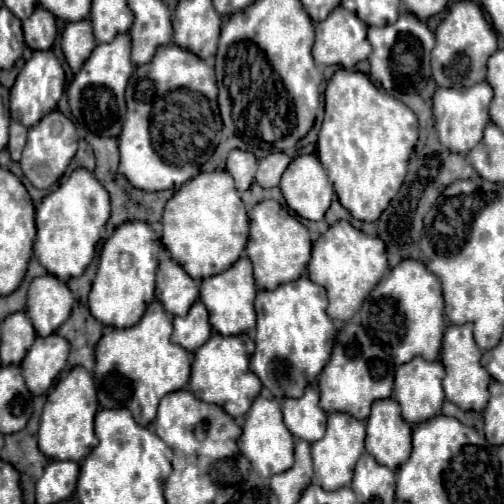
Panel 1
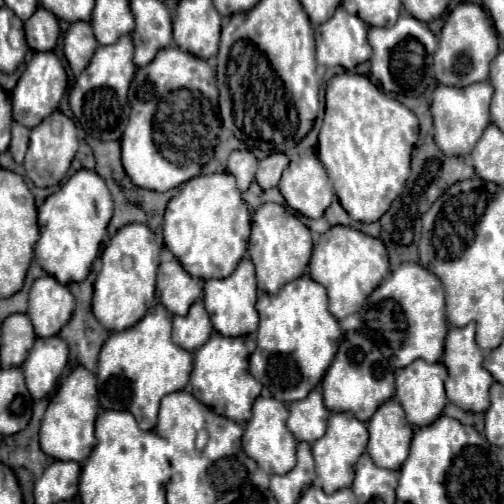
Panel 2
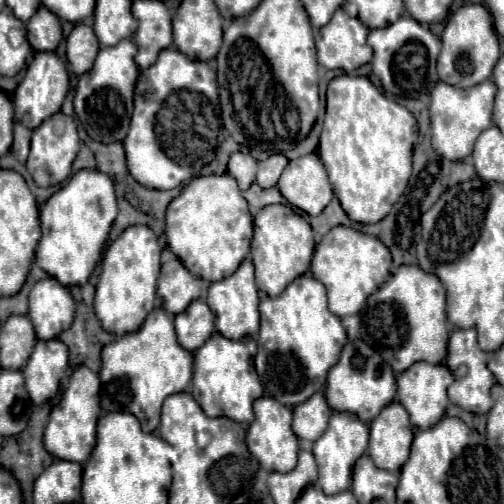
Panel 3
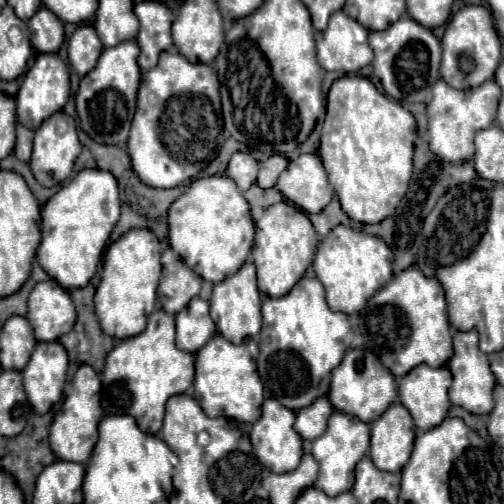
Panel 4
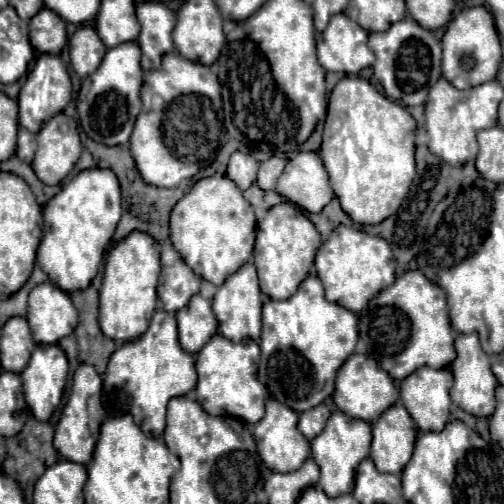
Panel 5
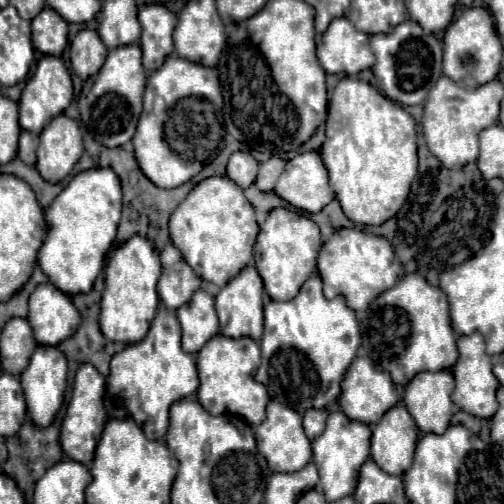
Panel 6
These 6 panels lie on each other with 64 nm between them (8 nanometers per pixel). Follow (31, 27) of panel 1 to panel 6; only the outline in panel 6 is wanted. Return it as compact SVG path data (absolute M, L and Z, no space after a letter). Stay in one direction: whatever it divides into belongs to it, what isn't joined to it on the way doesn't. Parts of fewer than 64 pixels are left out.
M44 8L32 20L32 44L42 54L60 56L68 44L68 22L52 8Z

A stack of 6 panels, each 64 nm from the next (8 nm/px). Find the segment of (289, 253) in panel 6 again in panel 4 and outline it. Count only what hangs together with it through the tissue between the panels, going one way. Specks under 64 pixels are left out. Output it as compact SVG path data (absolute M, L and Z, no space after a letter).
M278 202L264 210L264 216L256 222L256 240L252 246L260 292L272 298L286 296L292 290L292 284L296 284L296 280L300 280L312 264L318 242L320 240L312 222L294 204Z

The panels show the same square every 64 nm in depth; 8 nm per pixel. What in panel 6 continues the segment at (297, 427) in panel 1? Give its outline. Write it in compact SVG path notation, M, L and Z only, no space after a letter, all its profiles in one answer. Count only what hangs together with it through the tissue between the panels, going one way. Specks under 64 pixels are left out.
M322 408L322 410L308 410L304 414L304 432L306 436L312 440L316 436L320 436L320 432L324 430L324 424L326 424L326 418L328 418L328 412Z

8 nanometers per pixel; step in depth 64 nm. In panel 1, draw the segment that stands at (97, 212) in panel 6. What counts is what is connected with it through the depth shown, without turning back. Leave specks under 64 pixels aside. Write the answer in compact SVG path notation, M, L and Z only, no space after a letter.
M74 170L68 180L64 180L54 192L50 192L36 210L36 242L34 256L62 282L78 278L84 274L86 266L96 254L96 244L102 236L102 230L110 218L110 196L106 188L96 180L96 176L86 170Z

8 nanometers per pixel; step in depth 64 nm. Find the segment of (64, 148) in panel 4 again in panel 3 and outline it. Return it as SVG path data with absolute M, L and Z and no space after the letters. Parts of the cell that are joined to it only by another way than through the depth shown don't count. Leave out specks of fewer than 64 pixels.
M58 112L50 116L48 120L44 120L44 124L40 124L40 128L32 132L32 146L30 146L30 156L26 162L28 172L32 174L34 182L42 188L50 188L64 182L70 176L72 162L78 154L78 148L80 148L80 140L78 140L76 122L72 116Z

